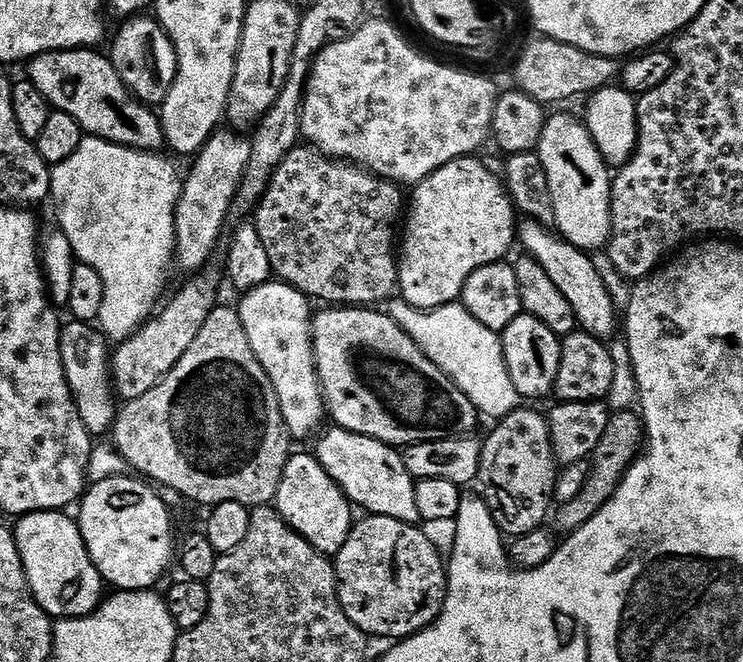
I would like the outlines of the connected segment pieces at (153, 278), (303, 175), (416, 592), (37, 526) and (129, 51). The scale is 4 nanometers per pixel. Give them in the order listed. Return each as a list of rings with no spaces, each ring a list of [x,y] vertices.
[[[85,135],[81,144],[74,154],[71,154],[65,161],[51,165],[52,170],[52,190],[50,193],[51,203],[56,203],[56,216],[60,219],[59,231],[66,234],[66,238],[72,247],[72,255],[81,264],[85,264],[93,272],[98,274],[98,278],[104,287],[104,297],[102,298],[102,310],[98,317],[98,328],[105,341],[113,345],[120,345],[124,340],[128,340],[137,332],[157,311],[156,303],[160,300],[160,291],[164,288],[164,283],[168,280],[168,267],[173,267],[176,255],[176,203],[180,197],[182,187],[181,173],[176,173],[176,168],[164,157],[164,154],[154,152],[140,152],[136,148],[127,148],[121,144],[115,144],[109,140],[103,140],[97,136]]]
[[[311,146],[293,148],[286,154],[285,160],[278,165],[267,190],[265,190],[264,197],[261,198],[254,211],[254,223],[262,238],[262,246],[266,246],[266,254],[270,254],[270,266],[273,273],[281,281],[296,288],[313,301],[325,300],[323,303],[328,306],[380,306],[380,303],[391,292],[395,293],[398,288],[398,229],[401,227],[402,217],[406,212],[406,196],[405,193],[403,196],[400,192],[403,192],[401,185],[375,176],[367,168],[360,167],[359,164],[333,160],[332,157],[325,156],[323,152],[319,152]]]
[[[371,514],[363,517],[365,520],[353,523],[352,532],[346,538],[346,542],[342,546],[342,550],[337,552],[334,557],[336,565],[336,589],[338,590],[338,598],[342,610],[346,614],[346,618],[350,618],[350,622],[354,622],[354,626],[358,626],[358,630],[362,630],[364,635],[369,638],[381,636],[387,642],[395,642],[397,640],[405,640],[406,637],[412,636],[415,632],[421,632],[426,626],[430,626],[438,618],[438,614],[444,605],[444,593],[448,591],[448,578],[446,575],[446,560],[438,549],[432,545],[432,540],[423,532],[423,527],[415,524],[407,524],[406,522],[398,522],[394,518],[386,518],[385,516],[374,516]]]
[[[67,511],[31,512],[19,517],[14,524],[14,535],[18,554],[22,558],[24,573],[32,591],[32,597],[40,603],[43,612],[52,618],[75,618],[89,616],[95,608],[99,608],[105,599],[106,581],[100,577],[100,571],[94,566],[90,554],[86,550],[86,542],[80,533],[79,523],[68,517]]]
[[[148,14],[125,19],[112,40],[111,59],[124,85],[145,102],[163,102],[176,77],[176,51],[159,20]]]

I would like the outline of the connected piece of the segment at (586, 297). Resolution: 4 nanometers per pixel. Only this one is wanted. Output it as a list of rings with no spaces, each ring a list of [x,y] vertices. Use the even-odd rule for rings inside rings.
[[[525,219],[519,225],[518,240],[521,245],[524,243],[523,251],[533,260],[537,260],[542,270],[546,270],[546,274],[550,274],[550,282],[554,282],[554,286],[562,290],[562,298],[570,302],[576,315],[576,323],[583,331],[601,338],[608,338],[615,328],[617,331],[618,320],[616,324],[616,308],[612,305],[612,296],[608,293],[608,288],[589,253],[581,252],[555,231],[530,219]]]

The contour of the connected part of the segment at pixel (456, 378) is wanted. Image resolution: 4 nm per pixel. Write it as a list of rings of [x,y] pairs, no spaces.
[[[397,302],[390,309],[392,319],[414,338],[414,342],[470,398],[470,402],[476,408],[481,417],[493,416],[499,418],[509,416],[511,412],[521,407],[522,398],[510,382],[510,374],[506,370],[506,358],[504,357],[504,342],[501,333],[490,330],[478,322],[465,310],[463,303],[447,304],[441,308],[429,308],[421,310],[411,308],[410,305]]]

